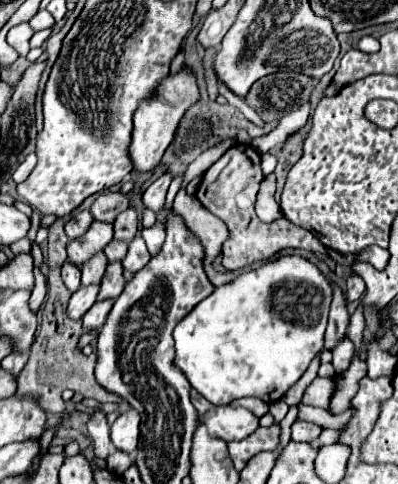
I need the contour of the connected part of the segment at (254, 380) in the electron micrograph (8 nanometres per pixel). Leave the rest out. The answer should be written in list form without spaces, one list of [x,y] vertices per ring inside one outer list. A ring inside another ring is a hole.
[[[284,256],[276,262],[260,264],[248,272],[238,274],[232,282],[216,288],[174,328],[174,364],[182,370],[190,386],[214,406],[230,404],[232,400],[244,396],[254,396],[266,404],[274,404],[300,380],[314,356],[322,350],[330,302],[330,280],[318,270],[316,264],[308,262],[306,258]]]

